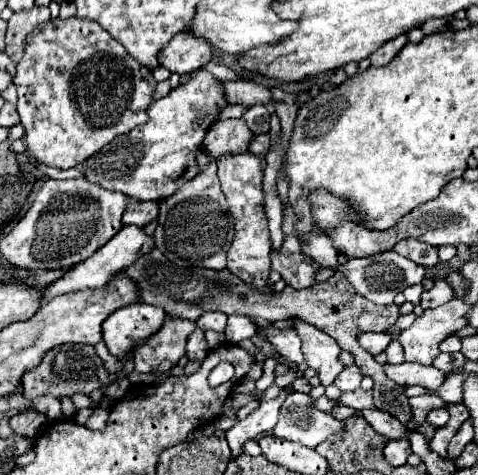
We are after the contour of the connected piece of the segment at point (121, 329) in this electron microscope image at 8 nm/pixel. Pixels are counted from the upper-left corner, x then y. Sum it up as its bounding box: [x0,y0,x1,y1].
[104,303,164,357]

